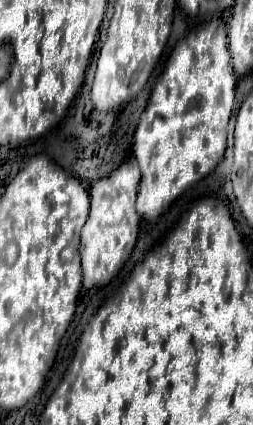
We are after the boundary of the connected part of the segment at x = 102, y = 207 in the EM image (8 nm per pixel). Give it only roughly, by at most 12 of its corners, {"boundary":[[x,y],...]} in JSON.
{"boundary":[[137,165],[91,193],[79,247],[85,289],[109,285],[133,253]]}

